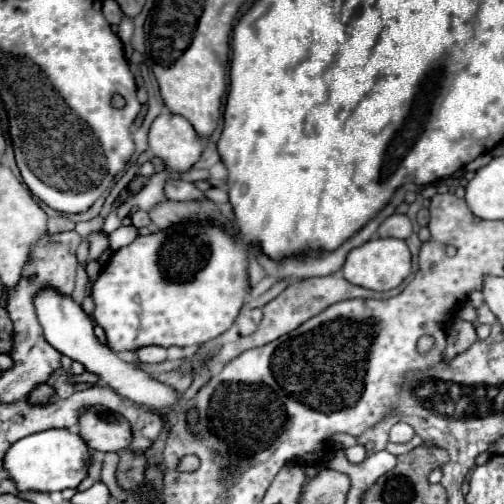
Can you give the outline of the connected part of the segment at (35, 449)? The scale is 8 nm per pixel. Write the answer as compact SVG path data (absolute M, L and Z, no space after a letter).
M47 429L43 433L33 433L19 439L3 457L3 469L9 473L9 479L23 491L51 493L63 491L67 487L75 489L87 475L87 459L91 459L89 447L77 433L67 429Z

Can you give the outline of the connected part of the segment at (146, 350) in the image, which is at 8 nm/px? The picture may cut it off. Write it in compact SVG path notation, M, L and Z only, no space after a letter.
M139 347L133 353L139 363L161 363L167 359L167 351L163 347Z

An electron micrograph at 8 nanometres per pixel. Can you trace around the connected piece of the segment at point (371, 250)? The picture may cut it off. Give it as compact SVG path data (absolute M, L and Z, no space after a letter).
M371 239L367 243L363 243L361 247L355 247L343 265L343 277L347 281L351 281L353 285L371 289L371 291L389 291L393 287L397 287L409 273L411 273L411 253L405 245L405 241L401 239Z

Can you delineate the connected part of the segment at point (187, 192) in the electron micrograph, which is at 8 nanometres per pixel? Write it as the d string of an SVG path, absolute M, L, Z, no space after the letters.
M167 179L165 181L165 197L173 199L173 201L189 201L189 199L203 199L205 195L189 181Z

